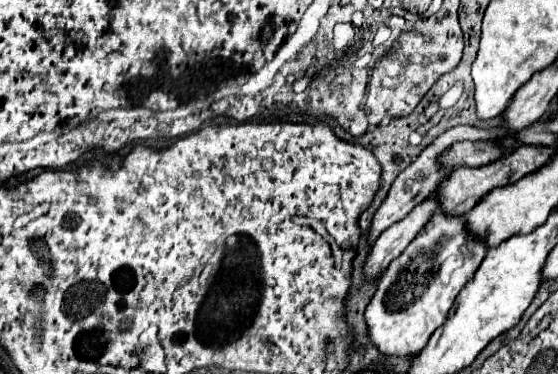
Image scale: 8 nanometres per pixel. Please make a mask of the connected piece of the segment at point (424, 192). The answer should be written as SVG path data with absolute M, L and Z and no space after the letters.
M455 126L455 128L447 130L445 134L441 134L435 142L431 142L431 144L417 156L417 160L415 160L413 164L409 164L409 166L395 178L395 182L391 184L391 188L389 188L389 192L387 192L387 198L383 200L383 204L379 206L379 210L375 212L375 216L373 216L373 220L371 220L371 228L369 228L367 242L377 240L383 230L387 230L389 226L393 226L393 224L399 222L401 218L405 218L419 202L423 202L425 198L431 196L431 190L435 190L437 184L439 184L439 182L443 180L443 176L445 176L441 164L437 162L437 156L439 156L445 148L449 148L451 144L455 144L455 142L459 142L459 140L491 140L491 138L501 136L501 134L503 134L501 128L479 130L479 128L473 128L473 126Z

